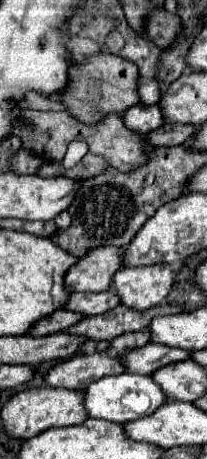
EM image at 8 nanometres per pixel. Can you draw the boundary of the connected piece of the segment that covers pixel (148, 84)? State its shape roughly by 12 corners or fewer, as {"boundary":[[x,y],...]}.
{"boundary":[[139,79],[140,103],[158,103],[162,93],[158,81]]}

